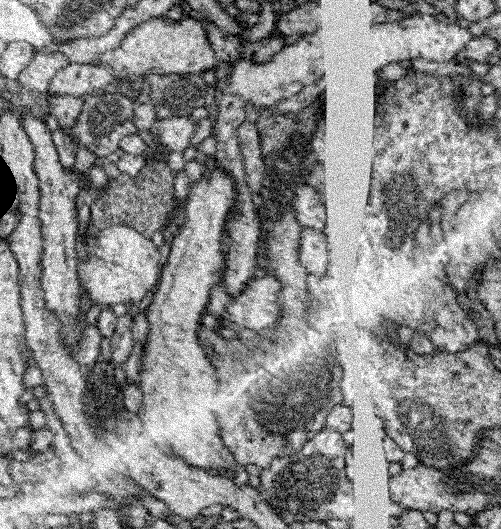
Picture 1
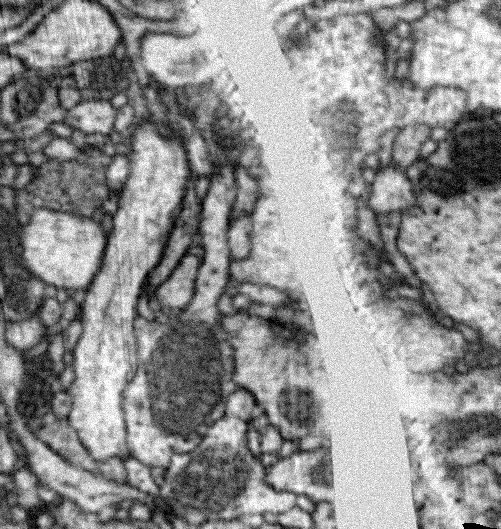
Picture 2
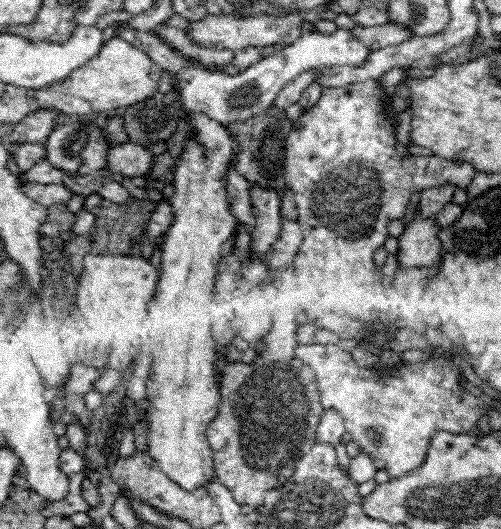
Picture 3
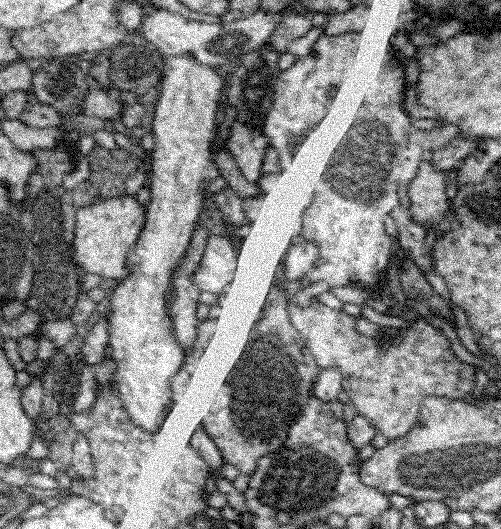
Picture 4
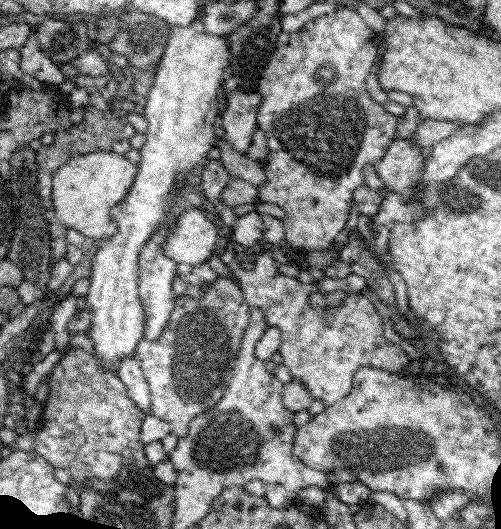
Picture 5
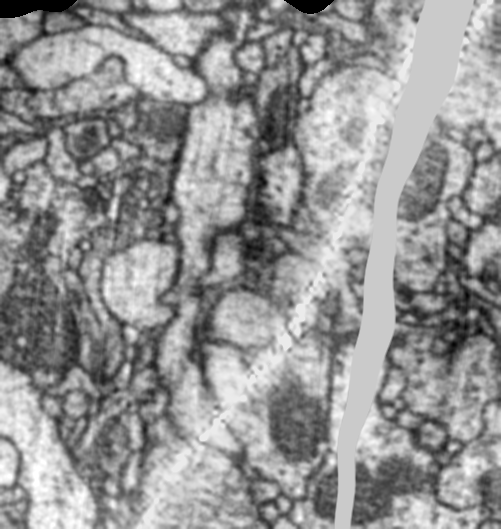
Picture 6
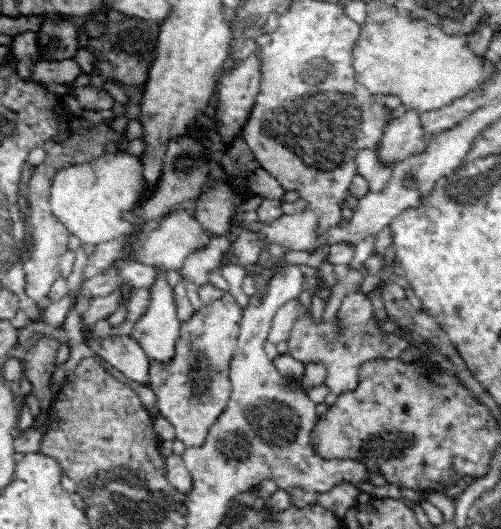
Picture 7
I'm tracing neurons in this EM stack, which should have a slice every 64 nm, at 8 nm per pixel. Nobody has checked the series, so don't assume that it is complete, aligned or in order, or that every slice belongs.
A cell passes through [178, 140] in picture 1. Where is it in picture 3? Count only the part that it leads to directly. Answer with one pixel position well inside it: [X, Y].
[131, 161]

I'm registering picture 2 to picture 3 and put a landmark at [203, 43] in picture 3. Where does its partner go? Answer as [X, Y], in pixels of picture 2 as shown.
[158, 1]

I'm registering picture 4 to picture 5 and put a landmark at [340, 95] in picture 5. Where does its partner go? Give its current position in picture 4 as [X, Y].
[371, 119]

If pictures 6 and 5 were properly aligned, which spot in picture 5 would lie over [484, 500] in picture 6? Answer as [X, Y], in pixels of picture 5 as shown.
[343, 462]

